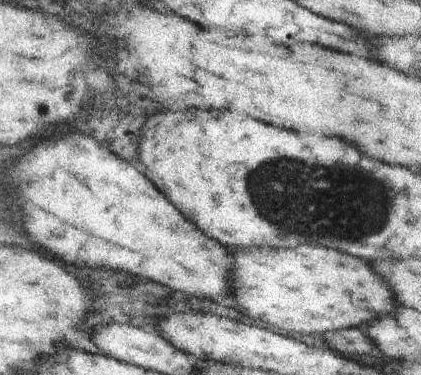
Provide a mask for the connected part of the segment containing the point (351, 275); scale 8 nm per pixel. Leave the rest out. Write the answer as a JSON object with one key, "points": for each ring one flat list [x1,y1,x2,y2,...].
{"points":[[301,244,295,248,261,248,232,251,234,267,232,268,231,296,237,301,237,309,249,318,263,320,277,326,283,332,297,332,319,336,327,331,365,327,375,317,395,310,397,305,389,286,373,270,373,264,359,260,341,250,317,248,313,244]]}

